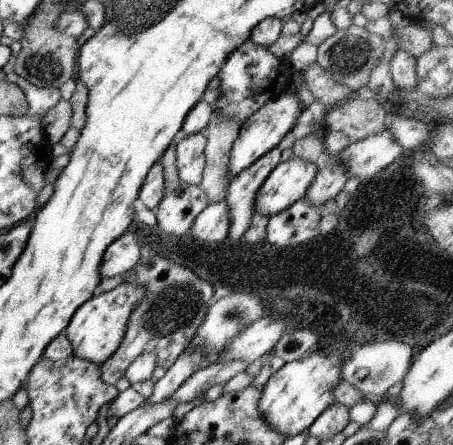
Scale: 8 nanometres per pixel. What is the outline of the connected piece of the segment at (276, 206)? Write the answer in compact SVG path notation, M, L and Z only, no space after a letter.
M294 156L275 165L254 195L253 213L270 217L288 209L304 197L317 170L315 164Z

